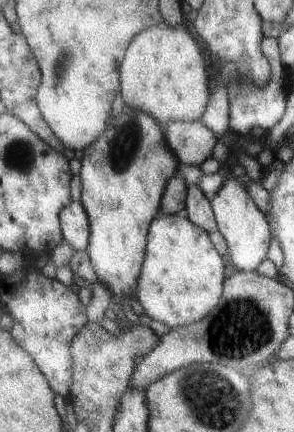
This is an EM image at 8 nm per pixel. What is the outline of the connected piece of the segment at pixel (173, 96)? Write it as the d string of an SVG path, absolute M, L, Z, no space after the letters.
M167 24L146 29L133 40L125 59L120 88L124 103L144 113L152 113L164 128L174 121L202 119L213 90L199 41L189 29L174 29Z

